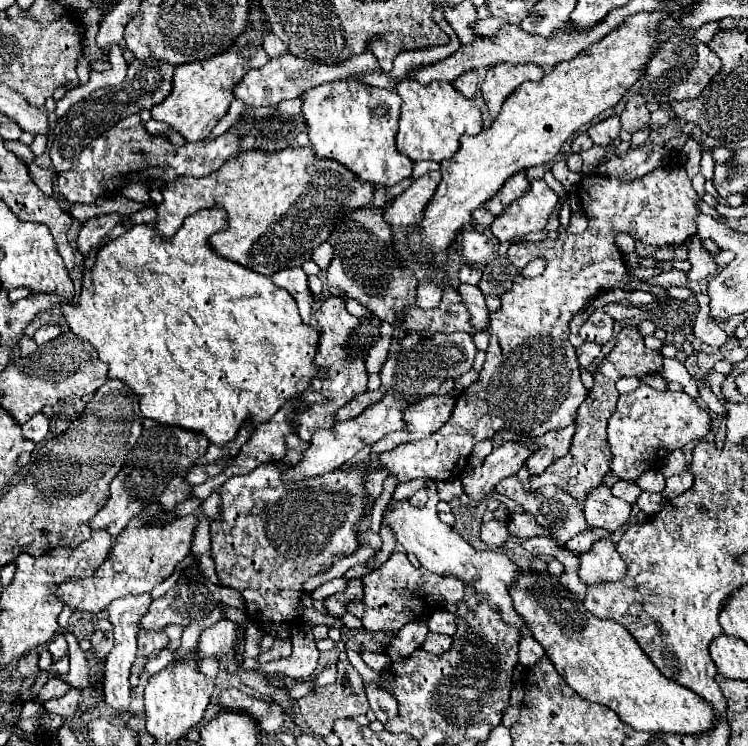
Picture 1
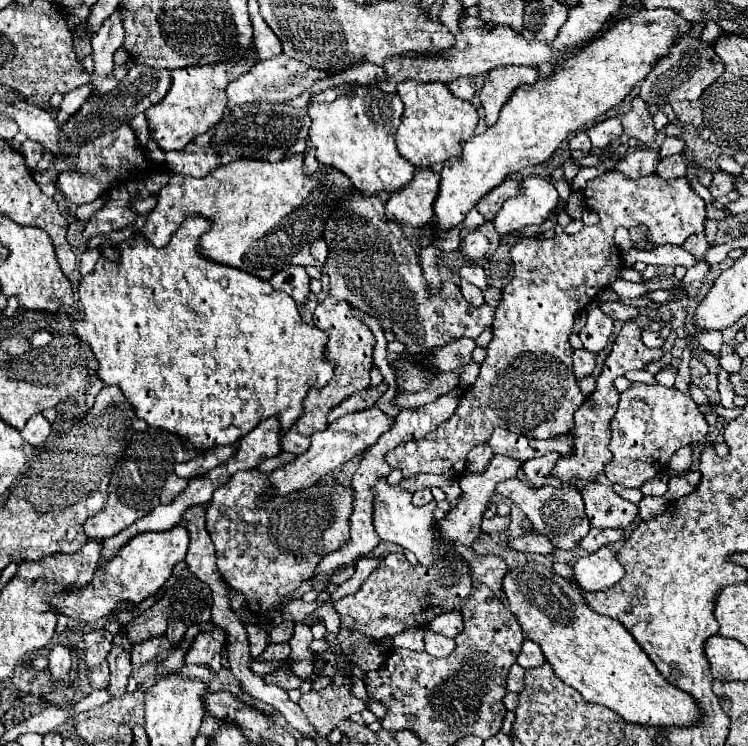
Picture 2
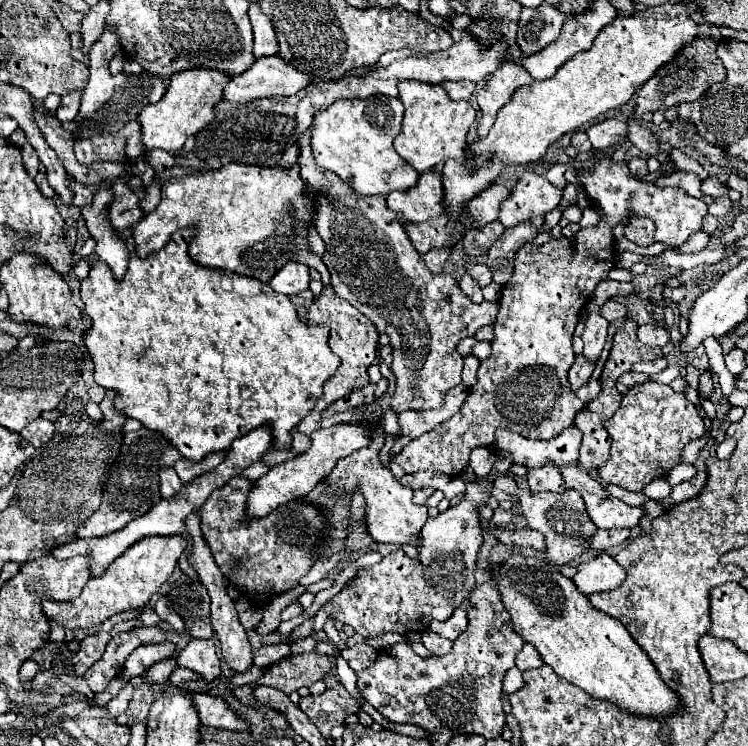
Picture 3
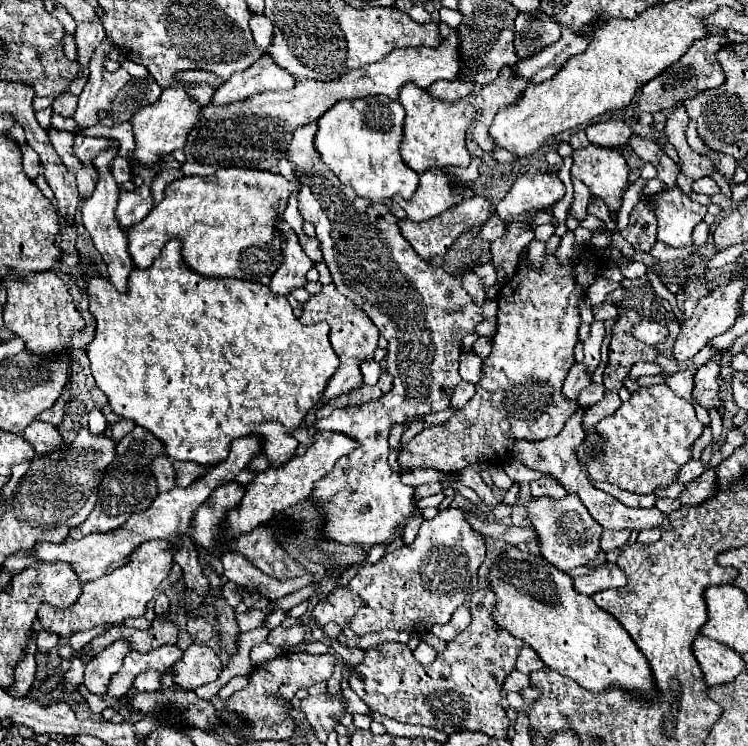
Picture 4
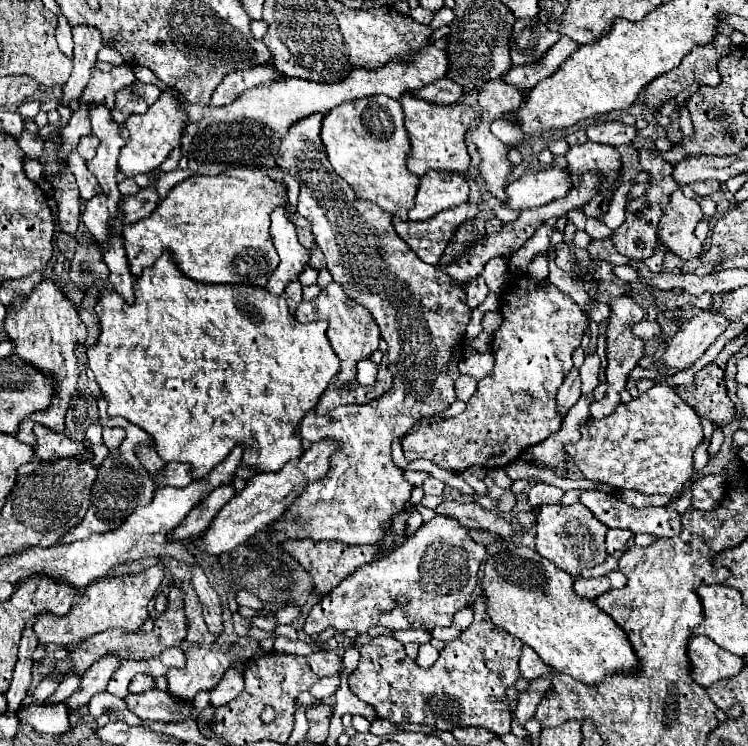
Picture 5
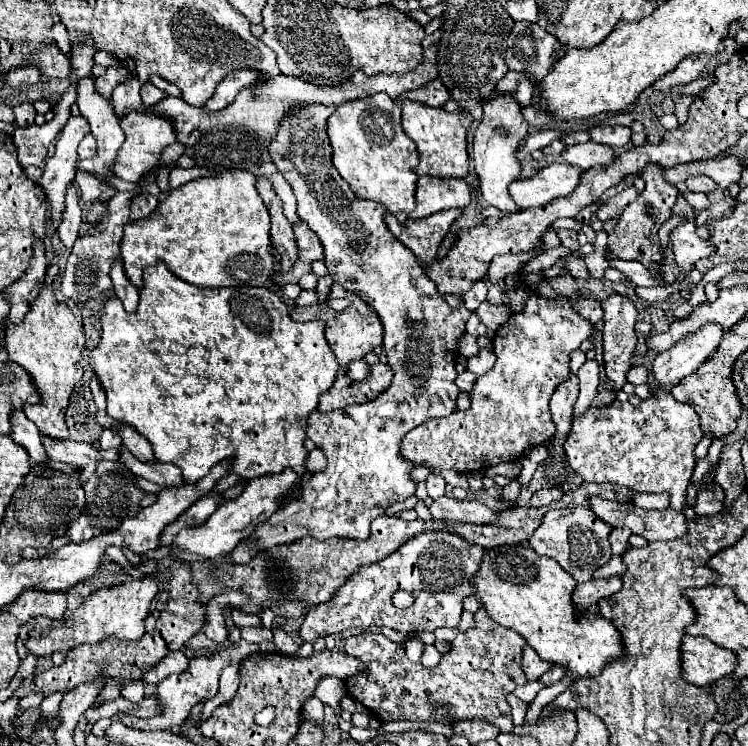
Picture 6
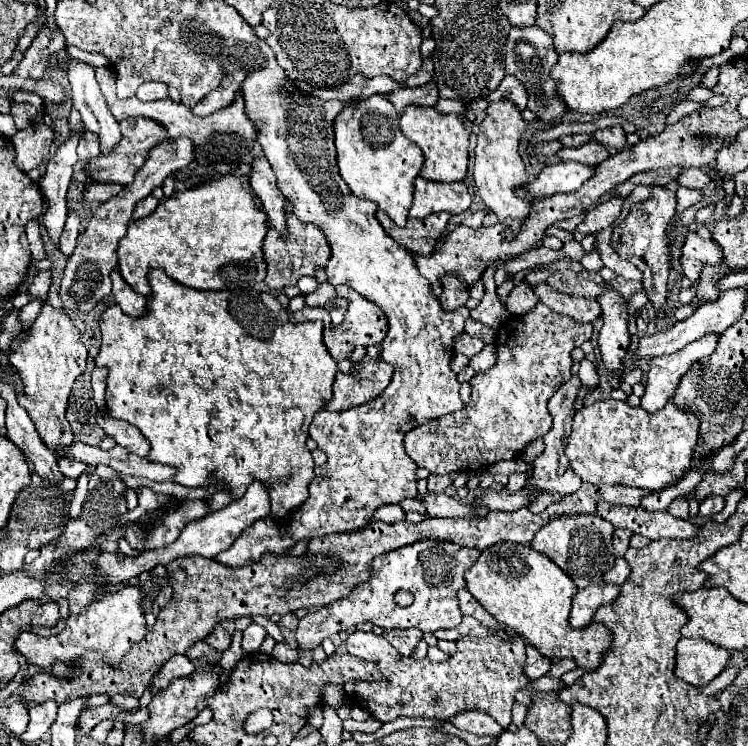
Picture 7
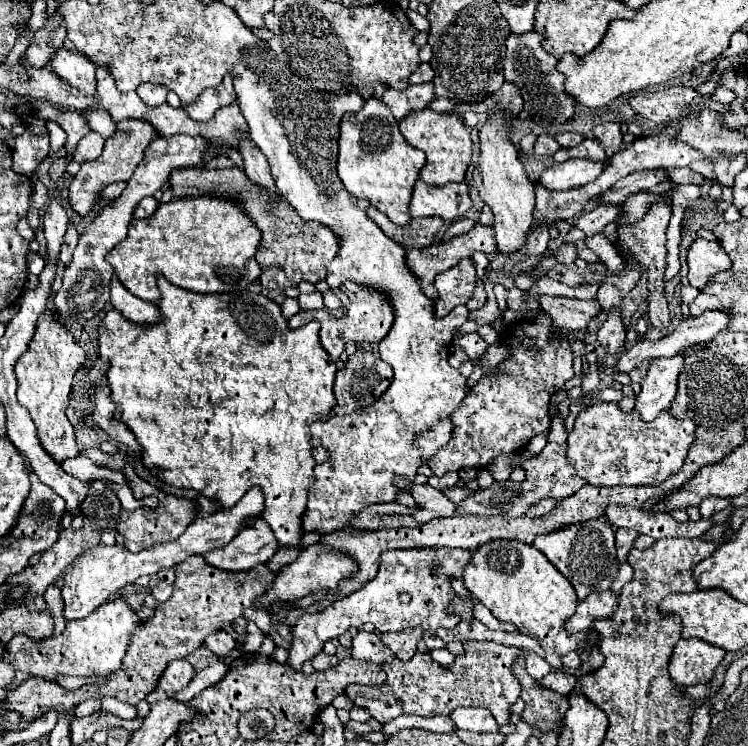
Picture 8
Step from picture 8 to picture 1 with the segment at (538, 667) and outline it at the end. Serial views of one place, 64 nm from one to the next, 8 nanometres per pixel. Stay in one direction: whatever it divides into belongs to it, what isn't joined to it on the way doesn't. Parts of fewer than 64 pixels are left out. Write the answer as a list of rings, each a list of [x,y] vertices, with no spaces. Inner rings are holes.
[[[522,636],[520,640],[520,656],[518,656],[518,662],[524,666],[524,668],[530,668],[534,664],[538,664],[544,656],[544,648],[532,638],[532,636]]]

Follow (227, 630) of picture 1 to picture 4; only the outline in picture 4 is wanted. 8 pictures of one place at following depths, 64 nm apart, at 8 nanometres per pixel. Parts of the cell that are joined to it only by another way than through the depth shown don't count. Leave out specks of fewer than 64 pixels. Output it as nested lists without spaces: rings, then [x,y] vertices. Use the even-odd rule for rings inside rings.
[[[192,644],[184,650],[182,660],[172,666],[174,684],[184,690],[196,690],[198,686],[214,682],[222,668],[222,660],[212,648]]]

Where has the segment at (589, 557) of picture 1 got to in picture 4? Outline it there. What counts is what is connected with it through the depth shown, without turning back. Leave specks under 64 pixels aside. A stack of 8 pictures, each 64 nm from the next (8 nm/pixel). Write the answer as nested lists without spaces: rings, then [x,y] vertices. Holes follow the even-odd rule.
[[[616,564],[598,566],[594,574],[590,576],[578,576],[574,578],[574,590],[586,596],[594,596],[596,592],[608,590],[608,588],[622,588],[626,586],[626,576]]]

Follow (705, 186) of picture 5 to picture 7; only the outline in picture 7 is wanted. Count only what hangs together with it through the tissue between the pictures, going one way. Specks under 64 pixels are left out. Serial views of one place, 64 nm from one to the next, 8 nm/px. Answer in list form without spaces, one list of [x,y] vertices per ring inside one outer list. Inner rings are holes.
[[[684,168],[678,176],[678,184],[694,190],[702,190],[706,184],[710,184],[710,178],[700,168]]]

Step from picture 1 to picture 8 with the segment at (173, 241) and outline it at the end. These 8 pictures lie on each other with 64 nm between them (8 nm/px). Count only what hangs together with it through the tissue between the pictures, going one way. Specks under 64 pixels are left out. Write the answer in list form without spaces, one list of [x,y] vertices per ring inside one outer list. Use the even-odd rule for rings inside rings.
[[[158,278],[158,288],[162,292],[160,298],[160,312],[162,322],[154,324],[150,328],[132,324],[126,320],[118,310],[110,310],[104,320],[100,322],[100,358],[104,362],[110,362],[110,368],[106,372],[110,388],[112,388],[112,400],[116,404],[114,418],[124,422],[130,432],[136,436],[136,442],[142,446],[142,462],[148,470],[154,470],[160,480],[164,480],[168,486],[174,488],[188,488],[196,490],[200,496],[206,496],[208,500],[214,500],[220,508],[232,508],[252,486],[262,488],[264,494],[264,510],[260,514],[262,520],[266,520],[278,540],[278,546],[284,548],[302,548],[302,514],[306,512],[306,496],[308,488],[314,484],[314,458],[312,458],[312,444],[310,444],[310,424],[316,420],[324,420],[332,416],[332,408],[336,404],[332,386],[336,376],[336,364],[326,354],[326,350],[320,344],[320,324],[308,322],[306,326],[298,330],[290,330],[286,318],[280,312],[280,306],[266,296],[256,296],[256,300],[248,300],[242,296],[230,296],[230,294],[196,294],[184,288],[176,288],[166,278]]]

